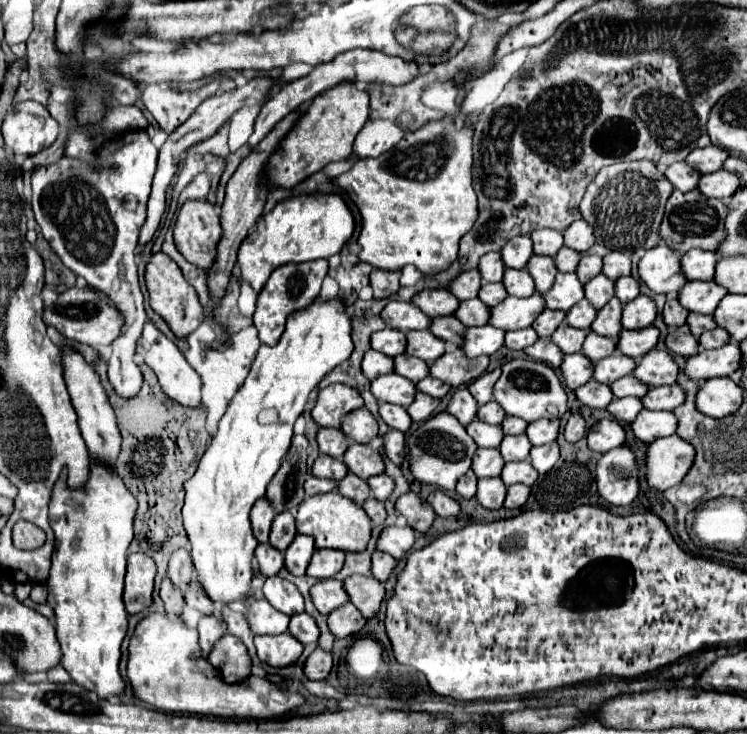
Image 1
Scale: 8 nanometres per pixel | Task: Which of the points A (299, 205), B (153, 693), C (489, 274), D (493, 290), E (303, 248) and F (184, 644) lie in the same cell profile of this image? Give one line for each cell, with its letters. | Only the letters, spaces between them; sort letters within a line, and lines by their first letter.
A E
B F
C
D

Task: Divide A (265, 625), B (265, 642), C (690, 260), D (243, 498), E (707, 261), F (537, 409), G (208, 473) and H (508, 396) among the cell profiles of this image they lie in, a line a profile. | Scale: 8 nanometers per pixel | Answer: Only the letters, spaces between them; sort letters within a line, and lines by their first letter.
A
B
C E
D G
F H

